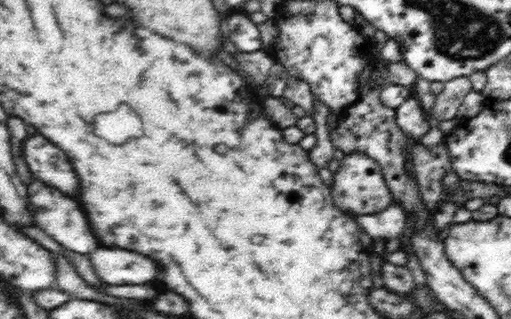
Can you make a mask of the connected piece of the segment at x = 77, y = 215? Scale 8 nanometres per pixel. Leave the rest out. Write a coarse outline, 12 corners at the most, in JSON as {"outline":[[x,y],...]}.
{"outline":[[41,180],[28,186],[34,221],[69,251],[99,247],[75,199]]}

